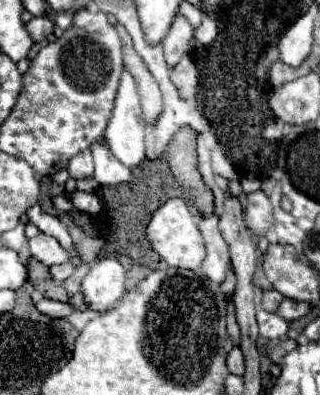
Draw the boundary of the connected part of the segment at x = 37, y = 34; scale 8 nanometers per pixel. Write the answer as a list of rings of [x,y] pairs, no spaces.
[[[32,18],[32,20],[26,24],[26,30],[28,30],[28,34],[32,36],[34,42],[42,42],[48,34],[52,34],[54,22],[52,22],[50,18]]]

